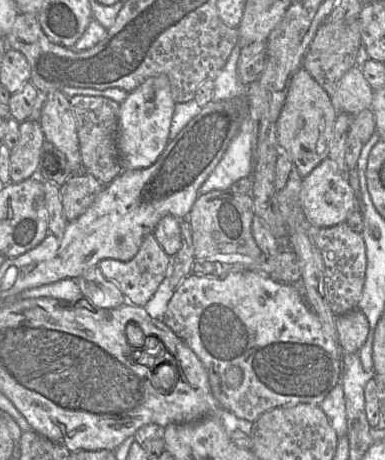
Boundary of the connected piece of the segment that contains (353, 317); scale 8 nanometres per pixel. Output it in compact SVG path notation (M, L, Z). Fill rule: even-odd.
M358 309L336 316L337 340L345 354L358 353L366 341L369 322Z

